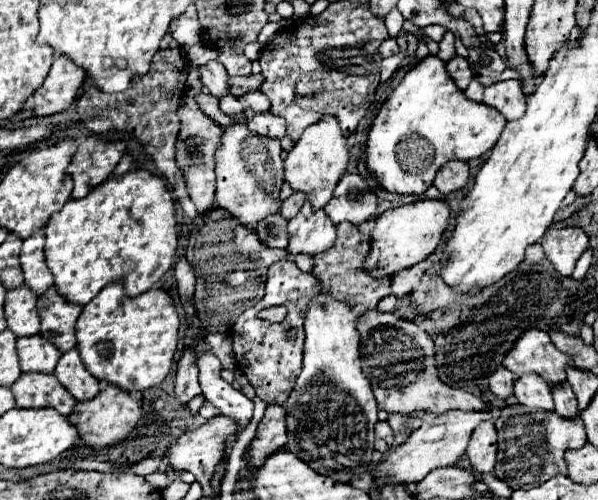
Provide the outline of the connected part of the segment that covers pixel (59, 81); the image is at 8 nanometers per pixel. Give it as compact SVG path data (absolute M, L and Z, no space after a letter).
M61 55L53 63L43 87L33 93L33 113L37 117L47 117L65 111L75 99L83 85L85 71Z

